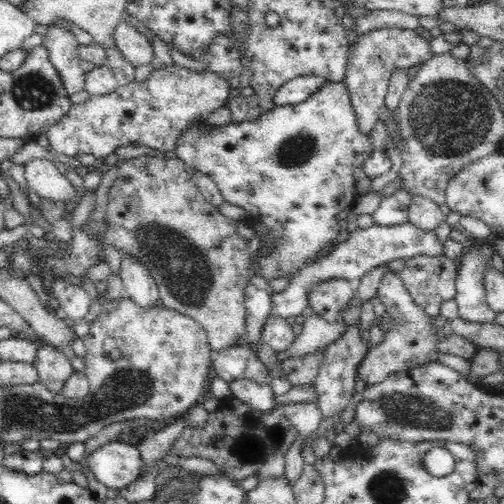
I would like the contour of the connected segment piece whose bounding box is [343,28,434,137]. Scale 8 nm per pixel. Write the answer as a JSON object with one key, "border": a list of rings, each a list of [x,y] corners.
{"border":[[[398,28],[372,30],[359,36],[359,41],[350,46],[348,52],[348,70],[343,80],[355,112],[358,133],[370,137],[378,122],[378,110],[385,104],[387,86],[394,67],[402,67],[411,74],[416,66],[428,60],[431,55],[428,49],[430,37],[420,30],[403,30]]]}

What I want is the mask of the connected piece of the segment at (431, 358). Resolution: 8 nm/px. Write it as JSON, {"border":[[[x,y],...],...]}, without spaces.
{"border":[[[389,269],[380,282],[377,294],[385,306],[387,316],[391,318],[392,326],[384,332],[382,342],[367,349],[356,368],[356,378],[365,385],[378,384],[396,372],[415,367],[422,369],[430,362],[440,361],[440,357],[445,353],[439,348],[443,340],[439,336],[435,322],[432,321],[434,316],[428,315],[416,301],[412,300],[410,291],[404,286],[399,275]]]}

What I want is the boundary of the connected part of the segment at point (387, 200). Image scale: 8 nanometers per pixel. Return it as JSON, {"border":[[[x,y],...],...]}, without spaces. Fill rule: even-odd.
{"border":[[[403,190],[394,192],[392,196],[383,196],[381,204],[373,214],[373,224],[380,226],[396,226],[408,222],[408,206],[411,195]]]}

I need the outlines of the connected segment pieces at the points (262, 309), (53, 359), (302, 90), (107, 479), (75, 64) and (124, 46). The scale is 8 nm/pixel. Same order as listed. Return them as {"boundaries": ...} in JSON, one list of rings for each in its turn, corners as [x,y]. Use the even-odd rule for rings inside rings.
{"boundaries":[[[[248,281],[244,287],[244,306],[246,307],[247,342],[254,345],[262,343],[264,321],[272,310],[272,297],[266,290]]],[[[40,346],[36,352],[36,360],[32,362],[38,373],[38,383],[51,392],[59,393],[66,378],[74,372],[71,362],[62,351],[52,346]]],[[[298,76],[280,85],[274,96],[272,104],[276,106],[288,106],[304,102],[319,86],[325,83],[319,76]]],[[[110,441],[89,452],[90,472],[98,482],[117,493],[126,484],[138,480],[142,474],[142,461],[138,449],[122,441]]],[[[48,25],[42,45],[48,51],[49,61],[57,70],[64,92],[71,97],[85,89],[86,71],[80,65],[79,42],[61,26]]],[[[120,21],[112,32],[115,49],[121,57],[134,68],[150,64],[153,58],[152,45],[140,35],[130,22]]]]}

